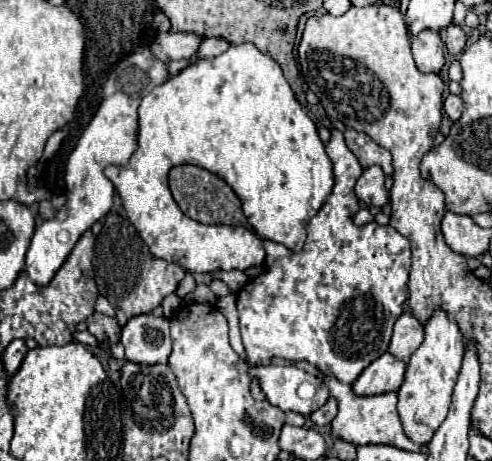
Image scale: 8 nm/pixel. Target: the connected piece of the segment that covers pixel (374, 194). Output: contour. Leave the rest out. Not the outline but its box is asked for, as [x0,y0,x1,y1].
[355,165,389,207]

